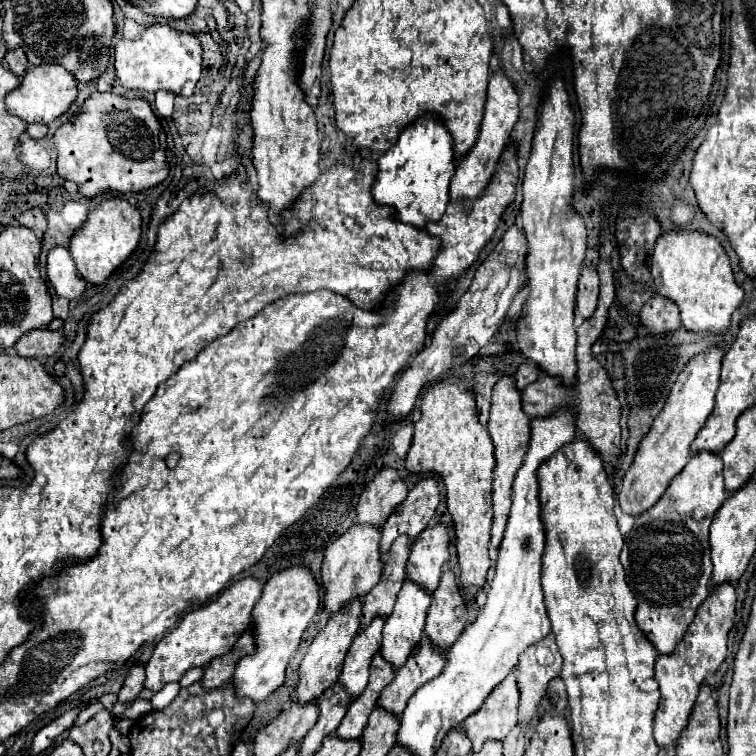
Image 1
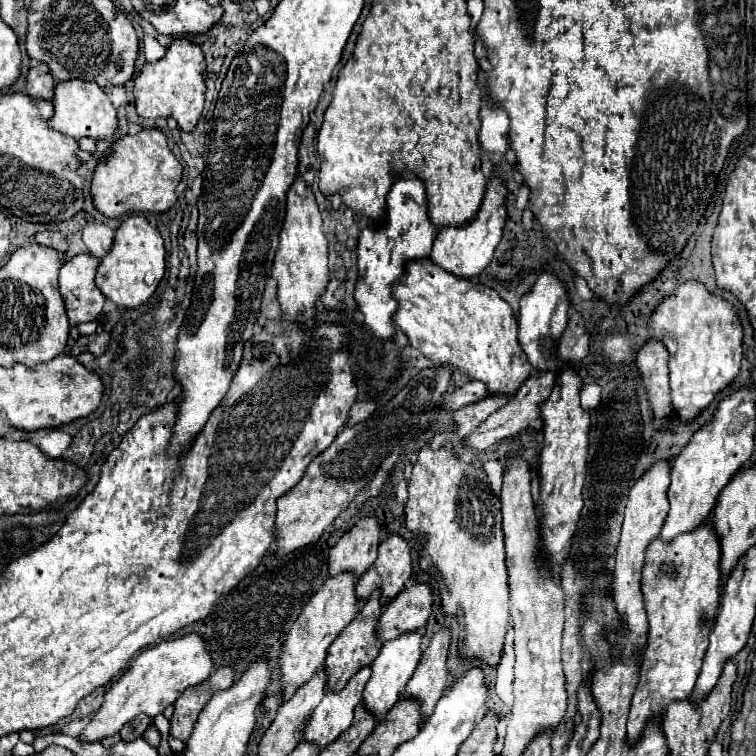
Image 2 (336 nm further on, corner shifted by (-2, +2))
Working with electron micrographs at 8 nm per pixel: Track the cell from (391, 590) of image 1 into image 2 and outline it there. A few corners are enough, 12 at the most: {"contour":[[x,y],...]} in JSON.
{"contour":[[374,592],[338,634],[324,664],[328,690],[342,690],[382,648]]}

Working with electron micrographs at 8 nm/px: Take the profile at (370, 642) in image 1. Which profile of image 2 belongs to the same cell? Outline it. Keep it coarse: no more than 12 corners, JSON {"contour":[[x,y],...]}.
{"contour":[[370,668],[340,692],[326,692],[310,714],[304,742],[320,750],[350,728]]}

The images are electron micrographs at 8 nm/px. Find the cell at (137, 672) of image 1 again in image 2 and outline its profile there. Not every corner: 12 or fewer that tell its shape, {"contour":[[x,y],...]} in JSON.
{"contour":[[140,714],[120,732],[124,742],[140,738],[150,718]]}

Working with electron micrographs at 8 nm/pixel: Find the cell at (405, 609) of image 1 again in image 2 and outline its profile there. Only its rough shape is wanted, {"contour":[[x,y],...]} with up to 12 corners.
{"contour":[[420,632],[382,646],[364,708],[380,722],[420,662]]}

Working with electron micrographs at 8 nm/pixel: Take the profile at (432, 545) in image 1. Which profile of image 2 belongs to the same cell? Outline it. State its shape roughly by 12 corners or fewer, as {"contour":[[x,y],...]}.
{"contour":[[400,592],[380,616],[382,642],[426,626],[432,592]]}

